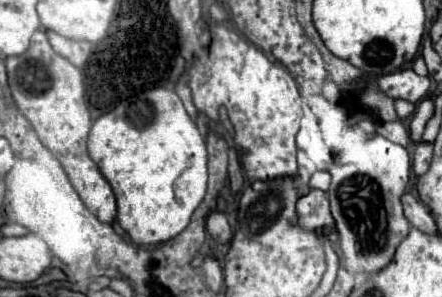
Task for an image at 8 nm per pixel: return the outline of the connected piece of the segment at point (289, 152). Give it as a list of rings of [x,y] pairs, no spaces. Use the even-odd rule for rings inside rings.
[[[220,25],[220,29],[214,29],[212,35],[212,45],[210,45],[210,61],[212,61],[212,77],[214,81],[208,81],[206,75],[196,75],[190,77],[190,87],[192,87],[192,97],[196,103],[196,109],[206,113],[210,119],[218,117],[218,107],[226,105],[230,113],[230,121],[236,127],[236,145],[240,147],[242,155],[240,163],[246,169],[246,177],[252,183],[254,179],[274,179],[274,177],[284,177],[284,175],[296,175],[296,133],[300,125],[300,109],[302,109],[302,99],[298,93],[298,87],[292,79],[292,75],[282,67],[256,49],[252,43],[246,43],[242,35],[236,31]]]

